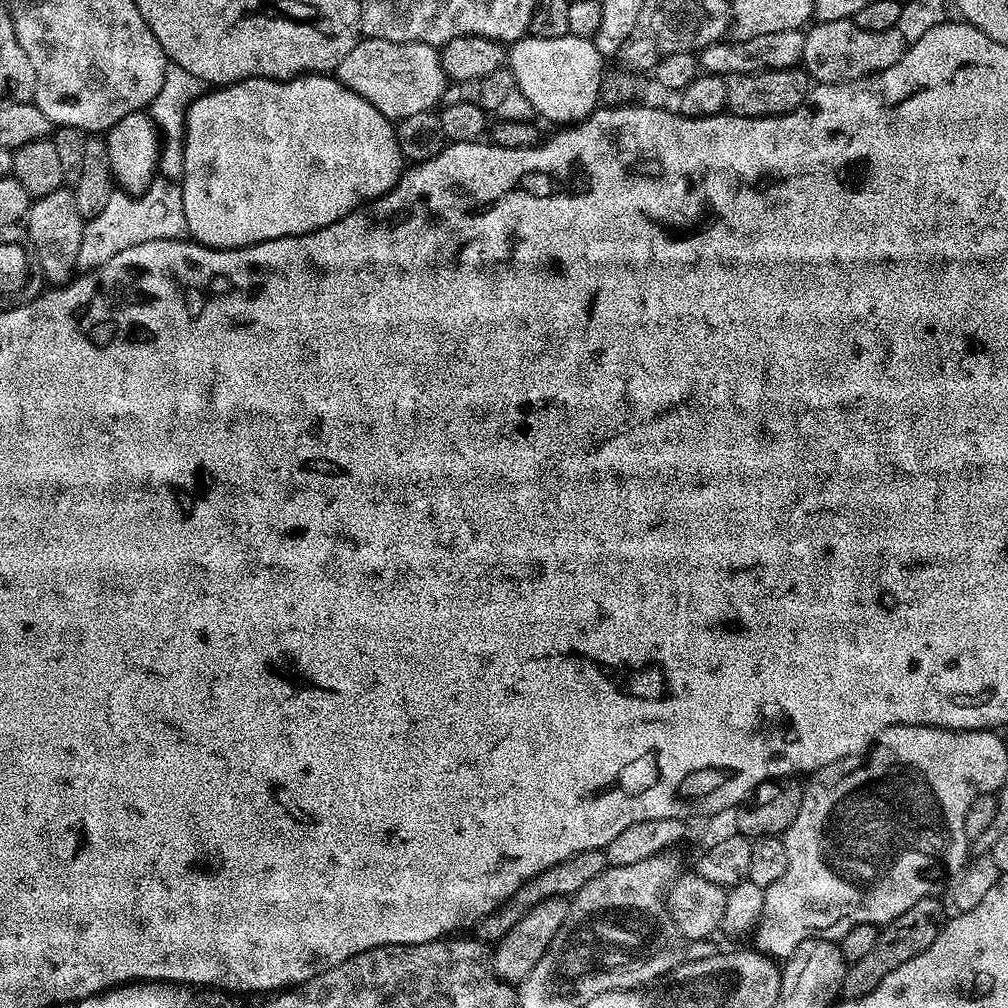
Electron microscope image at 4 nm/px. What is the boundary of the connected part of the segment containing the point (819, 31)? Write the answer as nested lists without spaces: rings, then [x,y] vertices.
[[[852,19],[822,20],[804,32],[802,67],[816,84],[845,84],[894,66],[894,62],[902,58],[905,47],[904,38],[895,27],[890,30],[862,30],[862,26]]]

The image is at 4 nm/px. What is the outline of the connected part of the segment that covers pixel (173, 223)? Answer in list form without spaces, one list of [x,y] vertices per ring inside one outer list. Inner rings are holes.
[[[156,178],[139,194],[129,194],[123,190],[112,191],[110,202],[106,202],[102,214],[91,217],[84,225],[82,250],[78,250],[76,266],[81,273],[91,272],[110,262],[114,254],[130,250],[130,246],[155,240],[183,240],[187,236],[188,227],[179,183]]]

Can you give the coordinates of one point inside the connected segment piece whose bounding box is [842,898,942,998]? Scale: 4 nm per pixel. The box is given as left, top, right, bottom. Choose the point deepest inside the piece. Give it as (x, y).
(910, 934)

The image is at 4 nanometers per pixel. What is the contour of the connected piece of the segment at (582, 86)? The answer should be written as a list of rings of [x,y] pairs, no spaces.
[[[526,34],[511,43],[506,62],[516,80],[517,91],[526,96],[538,116],[566,126],[577,123],[596,110],[606,60],[593,39]]]

